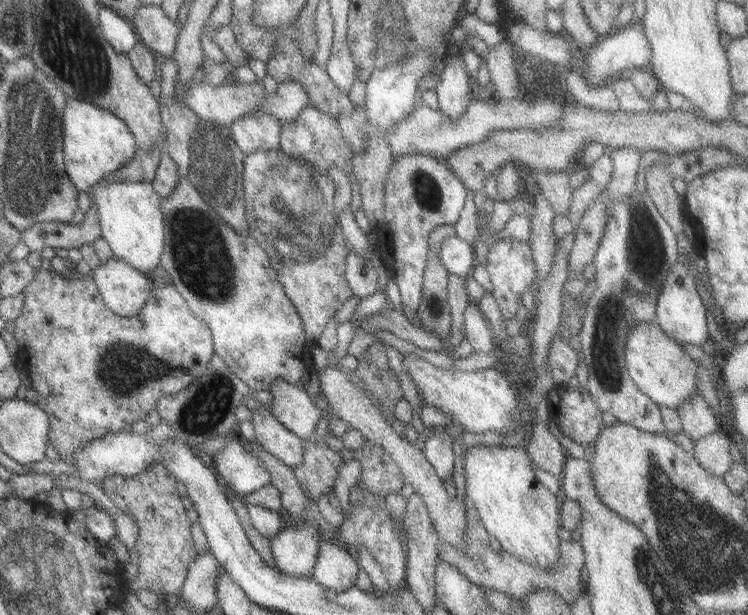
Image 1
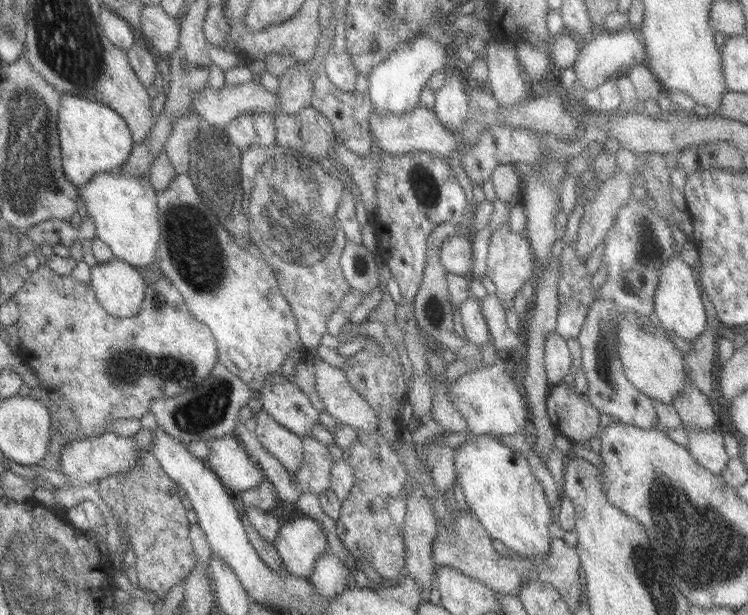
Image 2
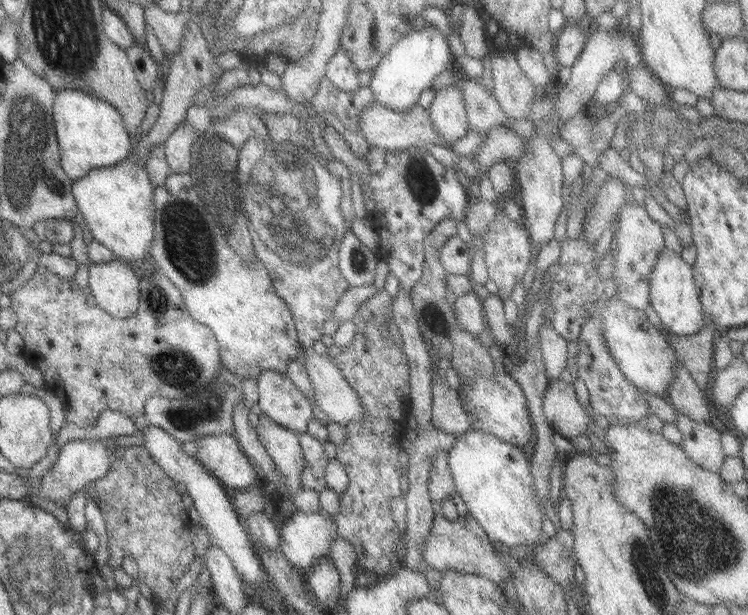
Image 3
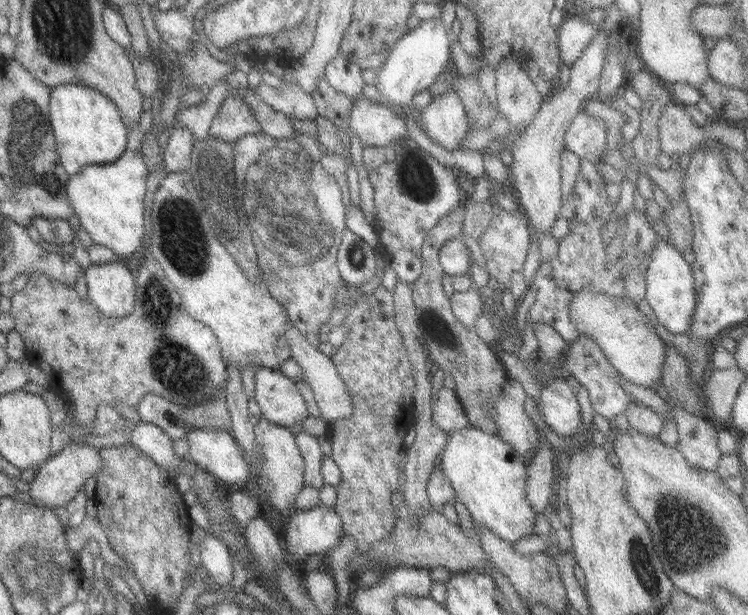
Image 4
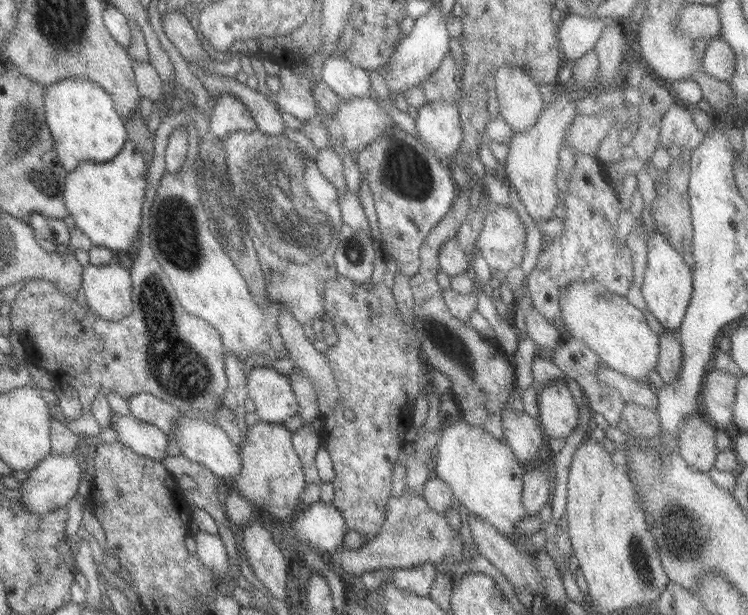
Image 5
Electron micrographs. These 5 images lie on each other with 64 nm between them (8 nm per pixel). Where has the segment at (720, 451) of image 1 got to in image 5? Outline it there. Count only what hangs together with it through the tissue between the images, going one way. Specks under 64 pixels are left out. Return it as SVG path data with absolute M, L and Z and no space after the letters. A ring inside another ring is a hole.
M693 414L679 424L677 452L689 468L697 472L709 472L713 468L719 454L715 450L715 434L717 430L701 414Z

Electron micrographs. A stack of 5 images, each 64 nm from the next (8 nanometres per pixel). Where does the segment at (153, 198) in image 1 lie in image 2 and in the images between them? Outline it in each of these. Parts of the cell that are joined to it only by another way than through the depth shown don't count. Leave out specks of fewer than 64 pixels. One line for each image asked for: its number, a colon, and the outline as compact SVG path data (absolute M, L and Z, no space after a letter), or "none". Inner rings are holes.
2: M103 172L91 178L83 188L77 188L87 208L87 218L93 218L97 238L105 242L113 260L127 262L133 268L145 268L155 262L157 246L161 242L161 226L157 220L157 192L145 176L123 176L117 172Z

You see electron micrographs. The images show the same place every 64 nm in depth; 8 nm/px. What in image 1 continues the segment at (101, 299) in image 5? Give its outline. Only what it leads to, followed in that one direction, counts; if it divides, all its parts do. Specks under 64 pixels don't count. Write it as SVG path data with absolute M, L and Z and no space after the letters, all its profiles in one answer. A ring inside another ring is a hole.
M107 260L91 276L107 310L121 318L137 316L151 296L149 278L121 260Z

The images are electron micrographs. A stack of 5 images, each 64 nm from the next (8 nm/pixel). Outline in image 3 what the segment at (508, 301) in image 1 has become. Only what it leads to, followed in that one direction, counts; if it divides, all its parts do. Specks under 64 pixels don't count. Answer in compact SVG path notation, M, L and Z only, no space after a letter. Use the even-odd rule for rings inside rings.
M505 212L495 214L495 218L489 222L487 232L483 234L483 244L485 244L485 252L483 252L483 260L487 264L487 276L489 280L497 286L497 296L501 300L511 296L511 290L517 282L521 282L523 274L527 272L529 260L531 260L531 242L529 242L529 234L523 226L523 222L513 222Z

